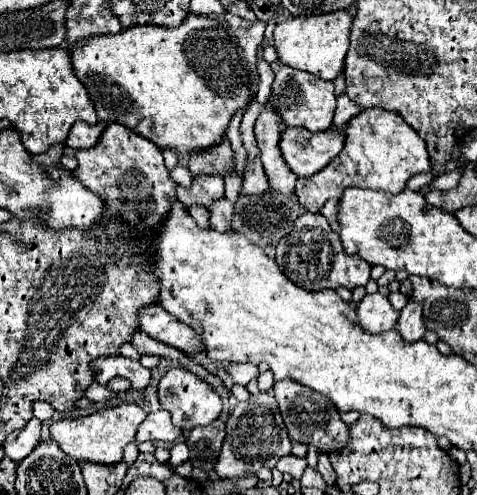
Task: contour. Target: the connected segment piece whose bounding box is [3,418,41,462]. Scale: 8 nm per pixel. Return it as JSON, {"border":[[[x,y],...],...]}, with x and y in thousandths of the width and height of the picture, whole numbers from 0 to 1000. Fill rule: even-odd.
{"border":[[[78,844],[61,848],[52,857],[52,865],[44,869],[31,869],[15,889],[10,889],[10,917],[27,929],[27,933],[40,933],[44,925],[52,925],[65,905],[73,897],[86,893],[86,853]]]}

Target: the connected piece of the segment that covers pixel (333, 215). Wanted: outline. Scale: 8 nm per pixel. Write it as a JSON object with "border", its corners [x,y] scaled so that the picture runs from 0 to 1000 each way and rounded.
{"border":[[[690,404],[669,428],[690,444],[690,457],[694,457],[702,469],[711,469],[711,448],[706,448],[706,408],[702,408],[702,404]]]}

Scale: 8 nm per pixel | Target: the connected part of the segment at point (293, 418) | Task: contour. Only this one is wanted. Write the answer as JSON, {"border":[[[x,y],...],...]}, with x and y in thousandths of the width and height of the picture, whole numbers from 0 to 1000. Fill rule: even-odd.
{"border":[[[606,764],[577,772],[572,792],[585,812],[585,828],[597,848],[597,861],[606,869],[610,893],[652,897],[665,905],[665,913],[677,913],[677,917],[711,913],[732,893],[732,861],[715,848],[706,820],[686,800],[665,796],[660,788],[635,780],[618,768],[606,768]]]}

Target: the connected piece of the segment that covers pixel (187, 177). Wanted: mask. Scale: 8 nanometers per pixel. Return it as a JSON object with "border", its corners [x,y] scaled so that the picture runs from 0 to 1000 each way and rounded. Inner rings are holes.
{"border":[[[367,335],[367,339],[358,343],[358,360],[367,364],[367,372],[375,372],[375,376],[384,376],[384,380],[396,380],[396,372],[400,372],[400,352],[396,352],[396,343],[384,339],[384,335]]]}

